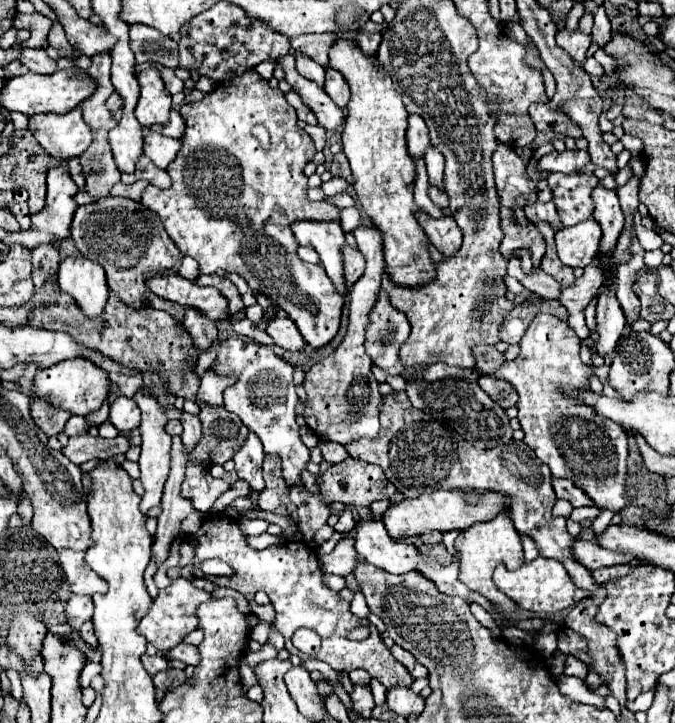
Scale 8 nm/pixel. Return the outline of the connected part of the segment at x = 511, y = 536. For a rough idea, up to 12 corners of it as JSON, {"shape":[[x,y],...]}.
{"shape":[[508,511],[456,537],[458,579],[504,615],[516,603],[498,591],[498,565],[524,565]]}

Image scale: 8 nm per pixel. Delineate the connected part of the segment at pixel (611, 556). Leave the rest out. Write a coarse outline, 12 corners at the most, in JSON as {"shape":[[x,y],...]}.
{"shape":[[574,541],[574,555],[590,571],[638,563],[634,553],[608,551],[592,541]]}

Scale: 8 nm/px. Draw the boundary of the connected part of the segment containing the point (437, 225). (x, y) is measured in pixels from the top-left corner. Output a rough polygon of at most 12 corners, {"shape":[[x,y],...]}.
{"shape":[[418,213],[432,245],[452,257],[462,231],[452,217],[432,219]]}

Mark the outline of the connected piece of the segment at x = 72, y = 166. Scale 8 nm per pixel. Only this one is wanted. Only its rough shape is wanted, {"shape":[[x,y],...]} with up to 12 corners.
{"shape":[[76,157],[68,161],[72,181],[84,189],[84,175]]}

